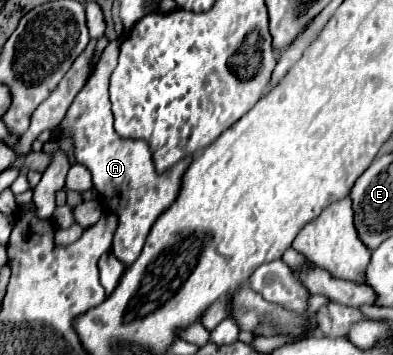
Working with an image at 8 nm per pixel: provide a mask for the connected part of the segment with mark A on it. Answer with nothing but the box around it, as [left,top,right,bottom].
[51,39,191,265]

